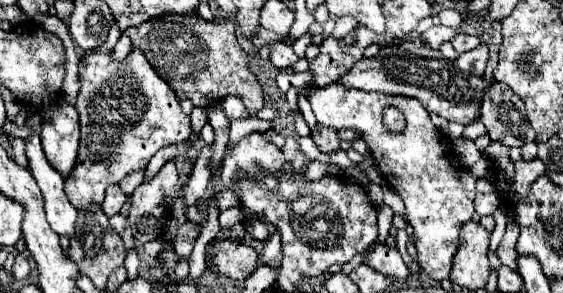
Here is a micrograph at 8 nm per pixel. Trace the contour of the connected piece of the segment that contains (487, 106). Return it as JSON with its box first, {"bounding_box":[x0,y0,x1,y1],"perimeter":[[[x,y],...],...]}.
{"bounding_box":[481,83,535,147],"perimeter":[[[493,83],[489,87],[481,103],[481,121],[493,141],[501,141],[509,147],[523,147],[535,141],[525,105],[509,85]]]}

